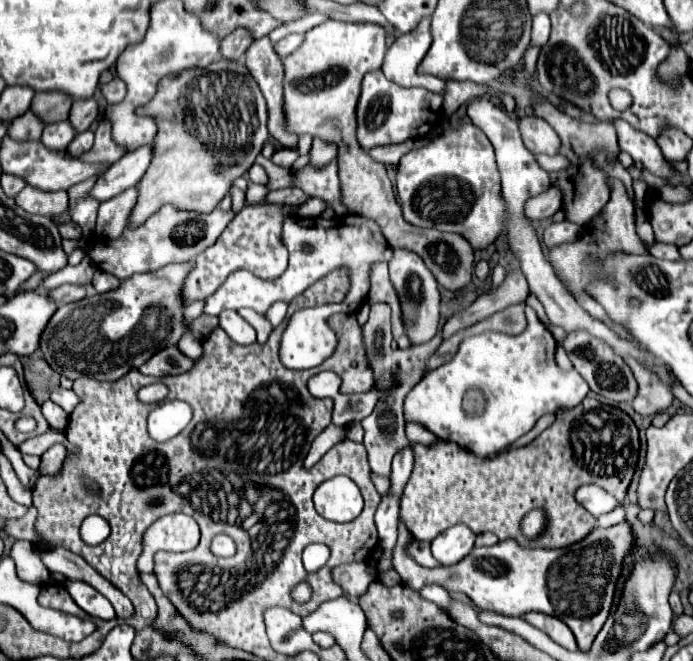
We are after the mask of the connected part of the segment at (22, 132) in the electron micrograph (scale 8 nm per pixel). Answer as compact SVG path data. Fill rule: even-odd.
M25 112L23 116L15 118L7 128L7 136L17 142L39 140L41 132L43 132L43 124L39 124L39 120L35 120L35 116L31 116L31 112Z

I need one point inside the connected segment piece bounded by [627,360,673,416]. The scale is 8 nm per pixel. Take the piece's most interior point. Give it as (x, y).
(654, 396)

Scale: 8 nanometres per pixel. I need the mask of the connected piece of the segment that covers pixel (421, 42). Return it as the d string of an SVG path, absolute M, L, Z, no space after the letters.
M429 18L419 24L409 34L399 34L397 40L387 48L385 60L383 60L383 74L387 80L411 88L411 86L423 86L435 94L445 92L445 82L441 78L423 78L417 74L417 66L427 54L427 48L431 44L429 34Z

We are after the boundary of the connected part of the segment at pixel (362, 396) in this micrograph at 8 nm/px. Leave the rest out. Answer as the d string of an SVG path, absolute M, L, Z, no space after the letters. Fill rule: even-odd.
M375 389L366 393L337 394L335 396L335 410L333 410L333 424L347 426L351 422L361 422L365 416L373 412L377 399L381 398L380 392Z

